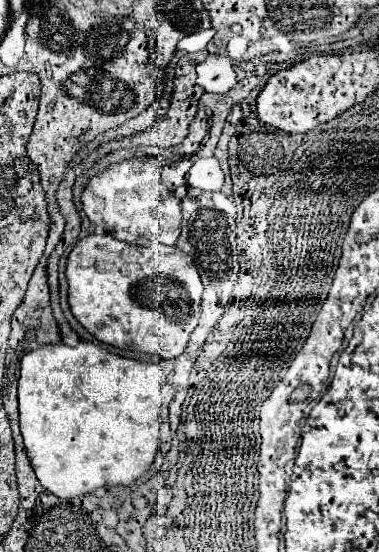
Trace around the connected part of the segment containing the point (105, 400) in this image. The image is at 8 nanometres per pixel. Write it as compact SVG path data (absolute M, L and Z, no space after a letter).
M79 342L75 348L57 344L57 346L39 346L33 352L27 352L21 358L21 378L17 382L19 388L19 414L21 414L21 434L25 440L25 450L27 456L35 468L35 474L39 482L53 492L61 500L75 500L75 498L85 498L95 494L99 488L113 488L113 486L131 486L135 480L145 476L153 462L155 456L161 448L161 436L159 436L159 424L161 424L161 386L163 386L163 376L161 370L165 370L169 362L139 362L139 360L129 360L121 358L117 354L107 352L95 342Z

